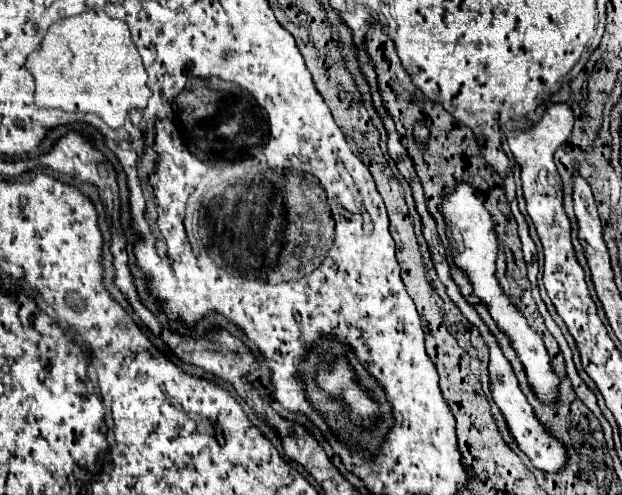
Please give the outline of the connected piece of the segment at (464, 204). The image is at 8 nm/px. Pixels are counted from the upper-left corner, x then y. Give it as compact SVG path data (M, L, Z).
M461 184L445 198L443 214L447 218L447 236L453 242L455 264L461 266L467 272L469 280L473 282L475 296L479 296L481 302L487 304L489 312L495 318L495 322L499 324L499 328L509 336L517 356L521 358L521 362L525 366L525 372L527 372L527 378L529 378L529 386L535 390L539 400L545 402L545 404L555 402L555 386L559 384L559 380L557 380L555 372L549 366L547 350L545 350L541 338L527 326L527 320L523 318L523 314L503 294L503 290L501 290L501 286L499 286L499 282L495 278L497 240L495 240L495 232L493 232L493 224L491 224L489 212L483 208L483 204L475 196L473 188L469 188L467 184Z

